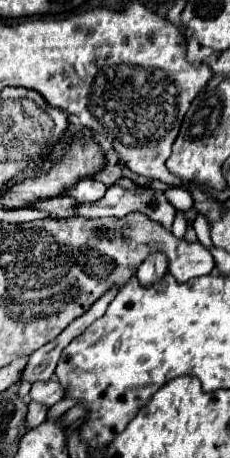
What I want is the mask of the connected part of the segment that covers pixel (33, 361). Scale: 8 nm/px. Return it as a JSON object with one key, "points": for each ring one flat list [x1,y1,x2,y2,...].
{"points":[[113,288,113,292,101,296,101,300,97,300,97,304,93,304,93,308,89,308,89,312,85,312,85,316,73,320,55,340,51,340,49,344,45,344,43,348,33,352,27,360,27,366,21,372,19,382,33,382,33,380,53,378,53,372,55,372,55,366,57,366,57,360,59,360,63,348,75,336,79,336,89,324,93,324,95,320,99,320,105,314,105,310,107,310,109,302,115,298,115,294,117,294,117,288]]}

